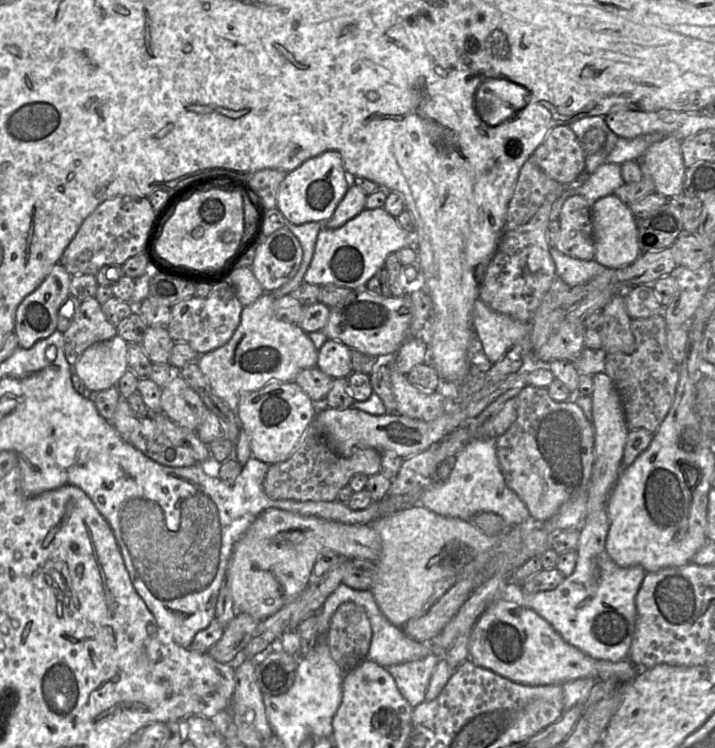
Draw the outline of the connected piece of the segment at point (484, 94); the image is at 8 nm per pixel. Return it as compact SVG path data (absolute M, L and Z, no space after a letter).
M505 78L484 80L475 92L475 110L489 126L512 119L527 104L529 91Z

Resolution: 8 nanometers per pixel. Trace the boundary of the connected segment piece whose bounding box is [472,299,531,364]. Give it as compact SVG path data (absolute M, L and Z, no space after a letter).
M477 299L473 308L472 328L481 341L486 357L494 364L529 337L531 322L523 323L498 313Z

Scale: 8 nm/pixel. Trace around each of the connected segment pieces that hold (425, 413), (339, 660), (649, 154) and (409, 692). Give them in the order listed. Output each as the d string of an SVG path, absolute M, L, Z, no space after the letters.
M389 363L393 393L396 401L396 414L412 419L430 422L441 416L446 409L447 399L437 391L425 394L413 386L407 375Z
M354 602L341 604L333 614L328 629L329 652L339 669L349 672L366 659L371 637L371 624L364 608Z
M674 136L652 143L640 158L645 177L651 177L656 193L672 198L682 193L686 167L683 162L681 141Z
M429 654L422 660L386 667L399 691L413 708L425 702L431 675L439 661L436 655Z

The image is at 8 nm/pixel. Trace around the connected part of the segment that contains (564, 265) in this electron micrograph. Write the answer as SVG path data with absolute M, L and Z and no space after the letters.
M550 247L550 255L554 261L556 274L567 285L574 287L581 285L600 275L606 267L593 260L580 260L560 253Z

